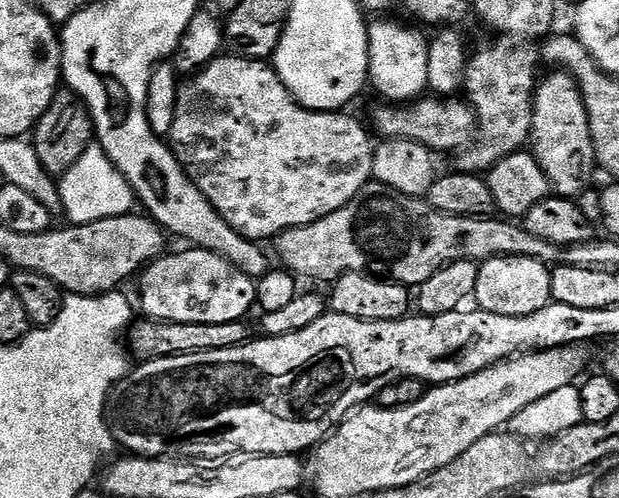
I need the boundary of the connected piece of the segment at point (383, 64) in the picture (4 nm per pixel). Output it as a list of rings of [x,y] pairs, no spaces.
[[[382,18],[376,21],[373,21],[368,28],[369,32],[369,81],[371,87],[375,88],[375,90],[382,96],[386,97],[387,101],[390,101],[394,104],[406,104],[411,101],[415,101],[416,99],[420,98],[428,89],[428,52],[430,51],[429,47],[429,37],[425,37],[420,31],[414,28],[408,28],[398,22],[390,22],[388,18]]]

